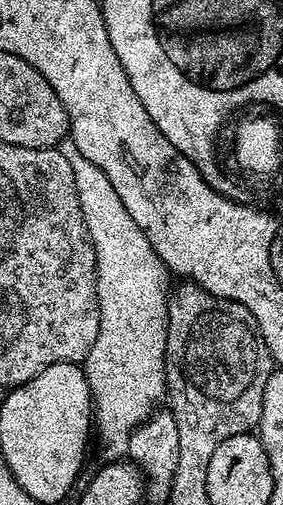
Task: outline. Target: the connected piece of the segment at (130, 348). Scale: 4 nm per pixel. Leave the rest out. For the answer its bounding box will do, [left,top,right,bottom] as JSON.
[59,140,171,460]

